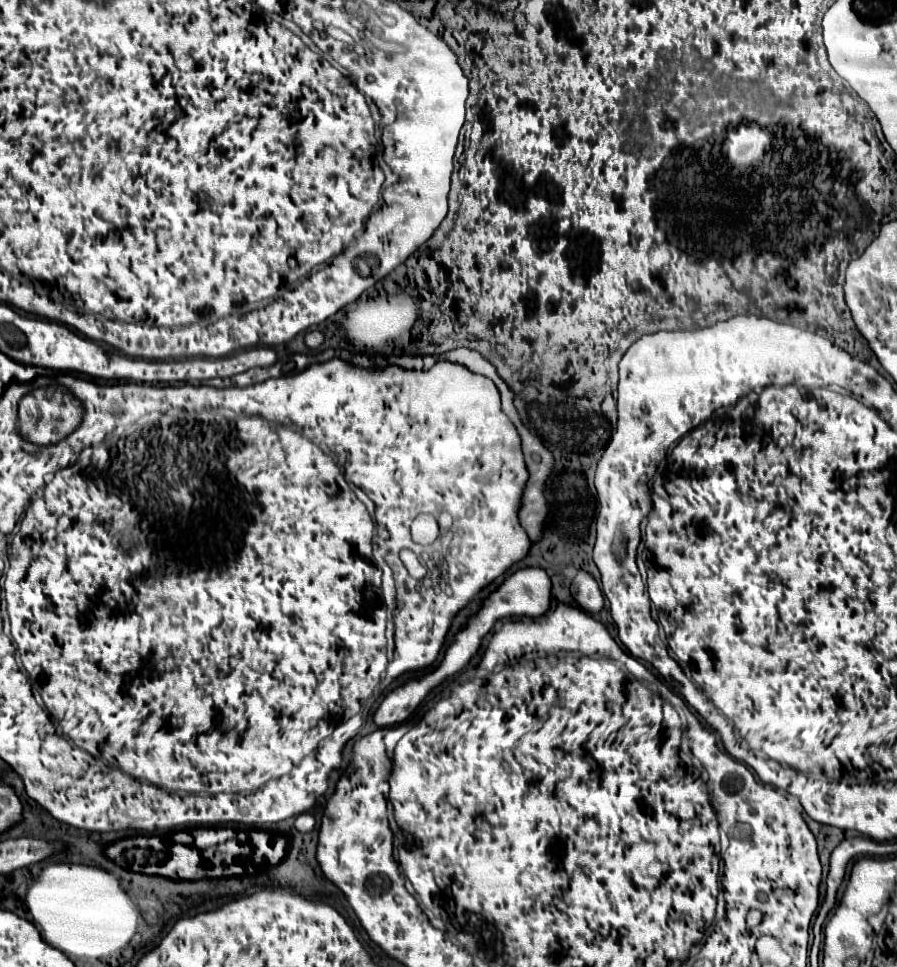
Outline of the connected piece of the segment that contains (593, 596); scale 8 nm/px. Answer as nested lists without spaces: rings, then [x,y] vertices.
[[[580,570],[576,574],[576,578],[572,580],[570,590],[572,590],[572,596],[576,598],[578,606],[584,608],[586,612],[600,612],[602,610],[604,594],[602,594],[600,586],[596,584],[596,580],[588,572]]]

